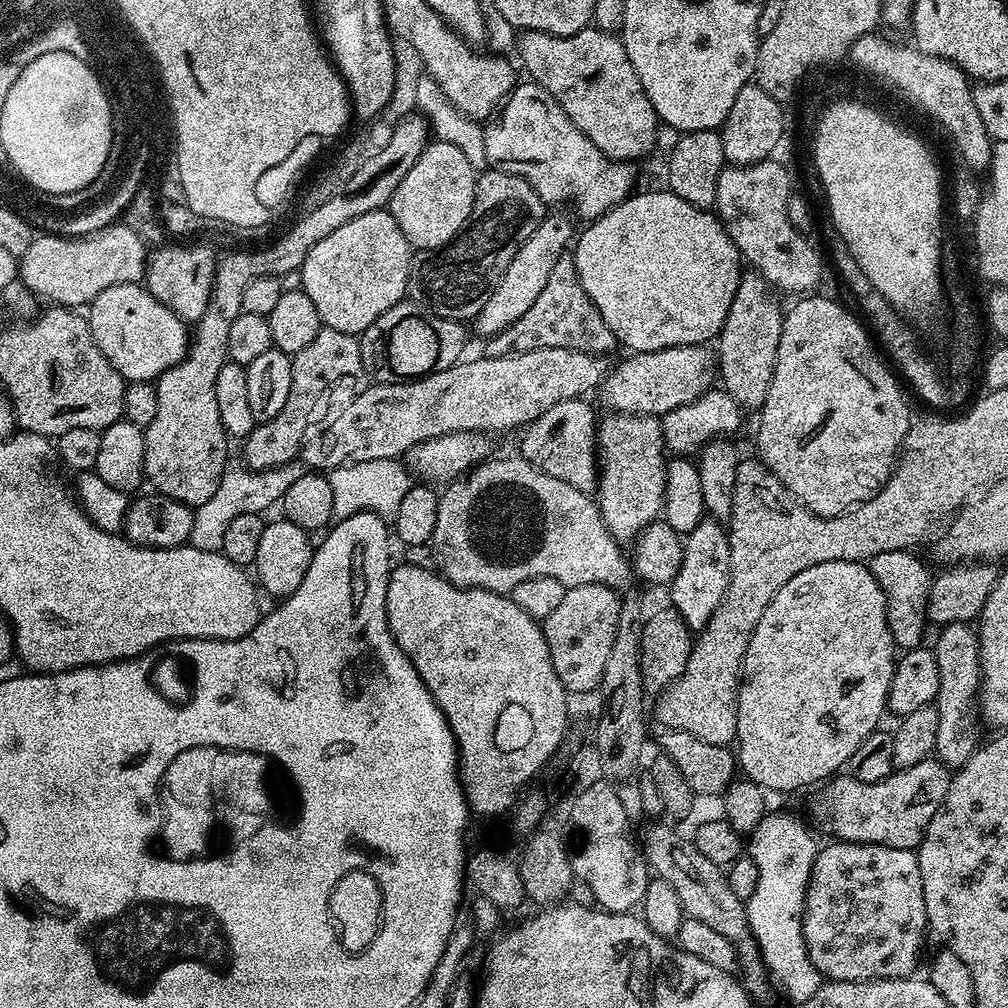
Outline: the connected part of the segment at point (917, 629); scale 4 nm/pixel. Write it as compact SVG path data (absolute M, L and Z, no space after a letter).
M899 548L874 554L874 558L867 561L878 586L882 586L882 594L886 598L886 618L890 626L890 634L894 638L897 649L900 650L921 647L925 643L924 627L929 627L930 624L928 599L934 576L920 565L916 554L915 551Z

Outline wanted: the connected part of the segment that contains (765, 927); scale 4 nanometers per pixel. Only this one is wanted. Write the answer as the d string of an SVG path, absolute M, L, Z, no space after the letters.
M772 811L764 815L760 825L750 833L749 840L752 841L749 844L747 841L746 852L757 866L758 872L753 896L746 901L749 926L752 929L753 938L760 947L769 977L793 1000L793 1005L798 1006L806 998L813 996L822 983L820 972L814 966L814 962L810 962L804 941L804 899L812 877L818 843L816 844L815 838L804 829L802 821L795 820L784 812Z

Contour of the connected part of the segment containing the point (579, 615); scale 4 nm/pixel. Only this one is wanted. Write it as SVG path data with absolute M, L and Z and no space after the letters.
M587 584L565 591L561 604L542 621L544 646L550 654L552 674L558 678L561 689L567 693L594 690L600 687L600 679L606 670L606 658L614 646L614 634L618 630L622 596L617 589L601 584Z

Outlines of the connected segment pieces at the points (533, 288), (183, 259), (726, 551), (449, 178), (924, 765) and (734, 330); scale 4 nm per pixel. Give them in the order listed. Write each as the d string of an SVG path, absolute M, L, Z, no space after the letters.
M545 215L534 234L530 234L518 254L514 254L514 262L506 266L506 274L502 274L502 282L498 282L494 294L490 294L490 302L486 302L486 306L482 306L480 313L475 316L474 325L476 324L476 332L480 338L497 336L502 330L506 330L506 326L518 322L518 318L522 318L522 314L526 314L530 306L534 306L538 294L542 294L546 282L550 282L550 274L554 274L554 262L558 262L558 258L566 254L567 248L564 247L568 243L569 247L573 240L572 224L566 217Z
M172 242L169 248L160 246L148 257L142 281L145 288L162 306L174 310L180 319L185 322L195 322L206 314L206 306L210 302L210 294L214 286L216 268L218 265L217 253L212 253L204 244L196 242Z
M705 518L694 526L684 537L682 550L682 566L678 566L678 574L673 578L671 607L684 619L690 630L699 630L710 622L714 610L722 602L730 582L730 542L725 525L721 521Z
M438 139L429 143L418 162L410 166L406 178L398 182L398 190L394 190L386 205L413 249L444 248L464 231L474 216L472 207L476 201L477 175L477 169L470 166L466 154L462 154L458 146Z
M938 758L923 760L909 768L897 768L882 778L882 782L873 784L858 782L851 774L840 774L819 789L816 812L837 841L915 849L946 798L949 779L948 765Z
M755 270L741 275L734 302L726 314L726 322L718 337L718 380L723 391L738 402L741 409L759 410L766 402L770 382L774 378L774 366L778 358L778 338L782 338L784 312L775 300L773 289L767 280Z

